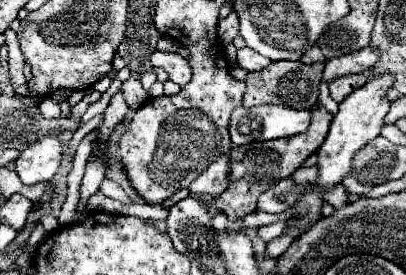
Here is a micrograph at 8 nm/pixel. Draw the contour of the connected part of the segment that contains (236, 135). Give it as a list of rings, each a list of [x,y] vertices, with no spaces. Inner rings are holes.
[[[255,106],[237,108],[231,114],[229,134],[235,146],[257,142],[289,138],[307,132],[311,124],[309,110],[293,110],[283,106]]]

